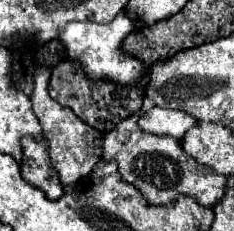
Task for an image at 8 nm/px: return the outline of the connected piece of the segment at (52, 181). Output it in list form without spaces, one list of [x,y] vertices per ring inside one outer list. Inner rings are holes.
[[[30,137],[30,139],[24,139],[22,143],[26,143],[24,145],[24,159],[22,159],[22,165],[20,165],[22,177],[28,183],[36,185],[40,191],[44,191],[44,195],[50,201],[60,199],[64,195],[64,189],[58,181],[58,173],[50,165],[48,151],[46,151],[46,147],[48,147],[46,139],[34,141]]]

